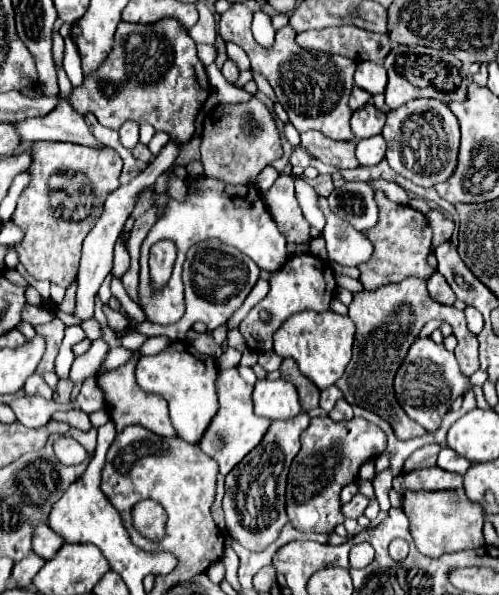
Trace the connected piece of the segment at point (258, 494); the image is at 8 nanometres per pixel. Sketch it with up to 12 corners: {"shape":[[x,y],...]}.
{"shape":[[310,415],[272,421],[226,475],[232,539],[264,551],[288,523],[288,467]]}

